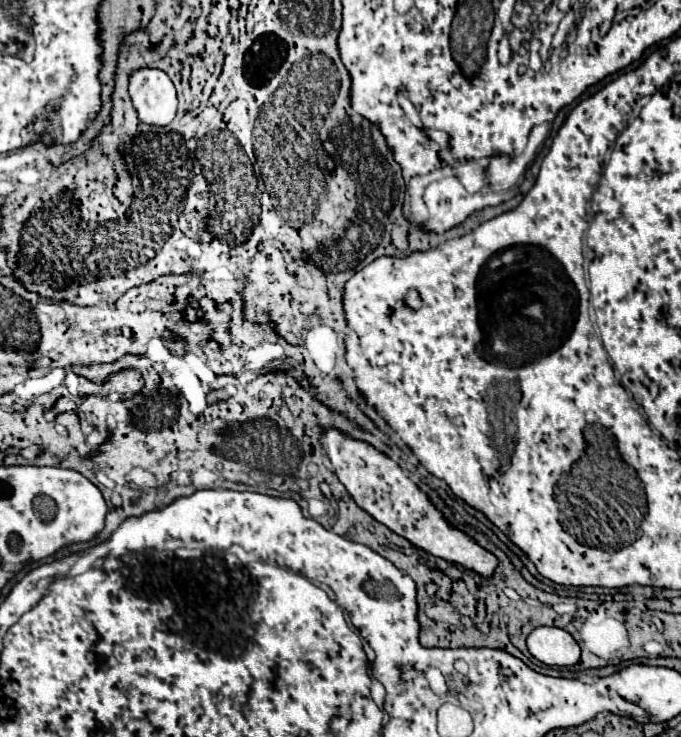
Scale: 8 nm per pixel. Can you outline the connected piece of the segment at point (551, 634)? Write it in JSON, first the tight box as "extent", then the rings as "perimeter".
{"extent":[528,627,580,667],"perimeter":[[[538,627],[528,635],[528,651],[550,667],[570,667],[580,661],[580,647],[570,633],[558,627]]]}

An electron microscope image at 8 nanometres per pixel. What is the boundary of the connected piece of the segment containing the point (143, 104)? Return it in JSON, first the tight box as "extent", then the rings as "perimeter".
{"extent":[128,67,176,125],"perimeter":[[[142,67],[130,73],[128,93],[140,121],[148,125],[166,125],[176,115],[176,89],[162,69]]]}

